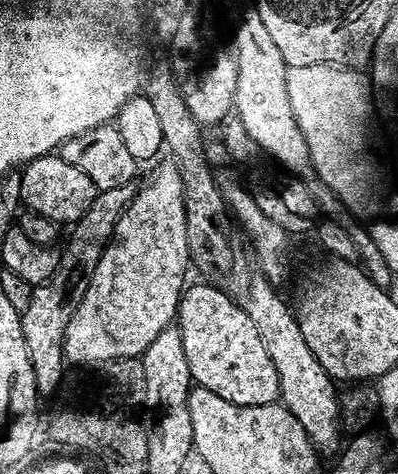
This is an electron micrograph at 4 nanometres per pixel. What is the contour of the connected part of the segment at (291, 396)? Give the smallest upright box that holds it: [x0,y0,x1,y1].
[238,272,342,456]

